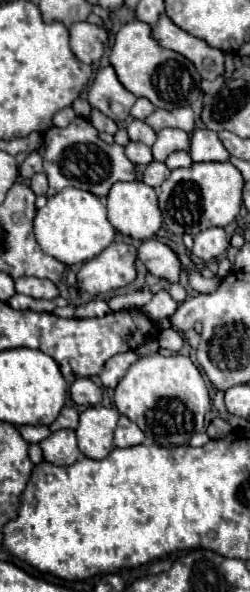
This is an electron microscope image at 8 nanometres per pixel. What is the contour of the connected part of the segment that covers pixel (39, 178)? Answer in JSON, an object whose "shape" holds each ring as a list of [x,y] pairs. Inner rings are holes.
{"shape":[[[44,172],[34,174],[34,176],[30,178],[30,188],[32,188],[32,192],[34,192],[36,196],[46,194],[46,190],[48,190],[48,180],[46,180],[46,174],[44,174]]]}

